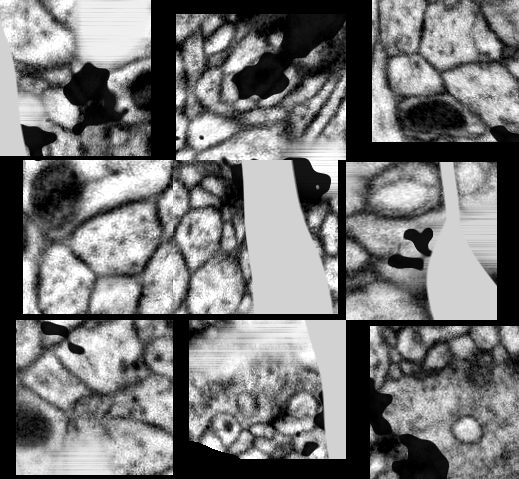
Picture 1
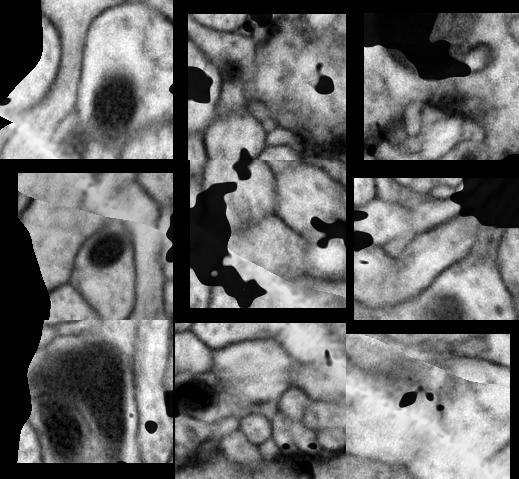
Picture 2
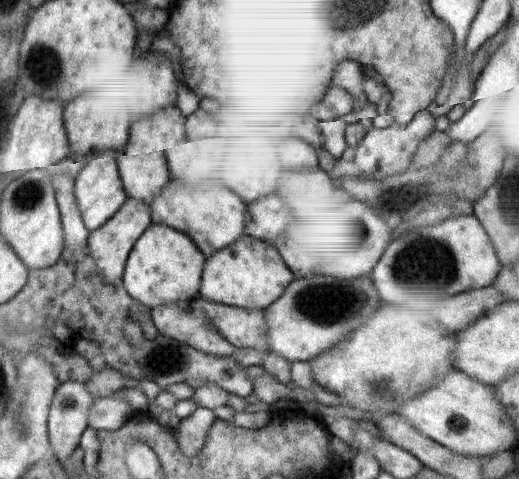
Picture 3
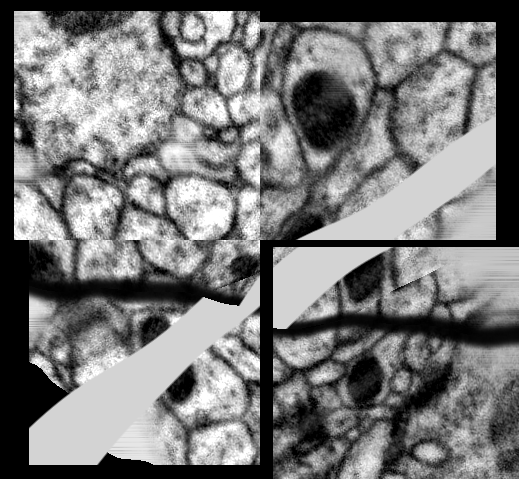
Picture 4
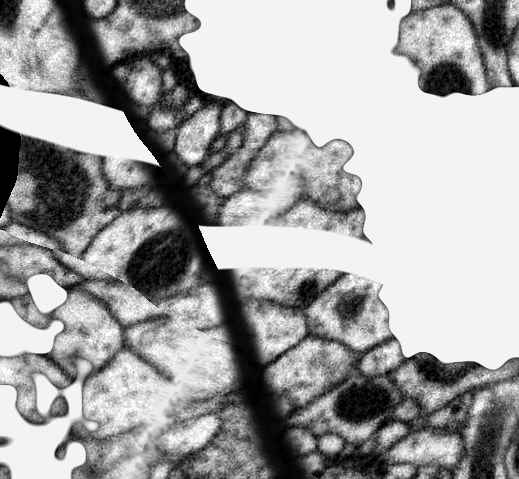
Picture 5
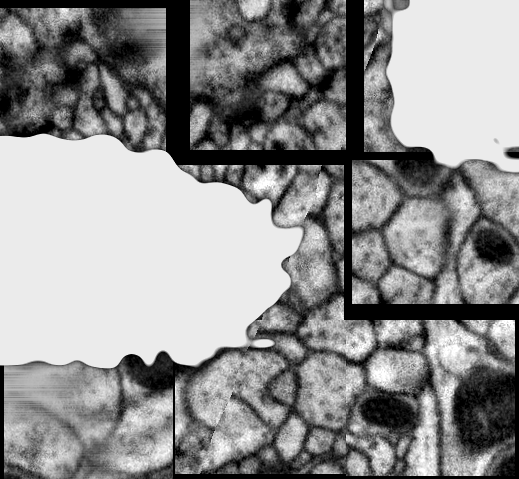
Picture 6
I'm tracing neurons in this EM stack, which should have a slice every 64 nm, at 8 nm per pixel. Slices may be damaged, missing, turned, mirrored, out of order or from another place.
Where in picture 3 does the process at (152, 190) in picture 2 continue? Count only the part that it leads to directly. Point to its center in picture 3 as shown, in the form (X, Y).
(98, 121)

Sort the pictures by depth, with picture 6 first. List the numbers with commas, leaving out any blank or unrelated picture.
6, 1, 2, 5, 4, 3

